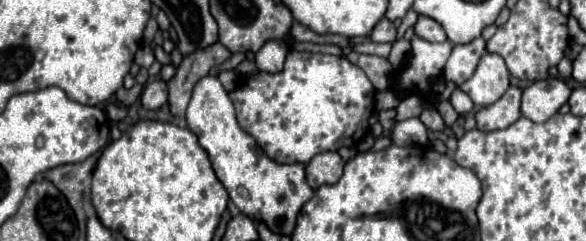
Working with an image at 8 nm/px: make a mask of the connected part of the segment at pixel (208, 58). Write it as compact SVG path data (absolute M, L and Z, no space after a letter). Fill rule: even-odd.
M216 43L208 49L196 51L182 59L182 63L176 69L176 75L168 81L168 103L170 103L170 111L176 117L184 117L194 85L202 77L206 77L214 65L226 61L230 55L232 53L224 49L224 45Z

